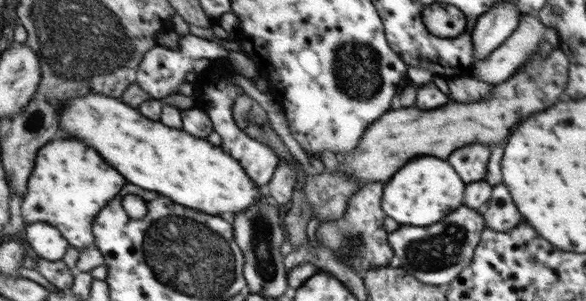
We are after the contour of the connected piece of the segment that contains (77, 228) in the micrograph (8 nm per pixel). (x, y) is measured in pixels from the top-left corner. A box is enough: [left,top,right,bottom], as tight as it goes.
[21,140,126,252]

